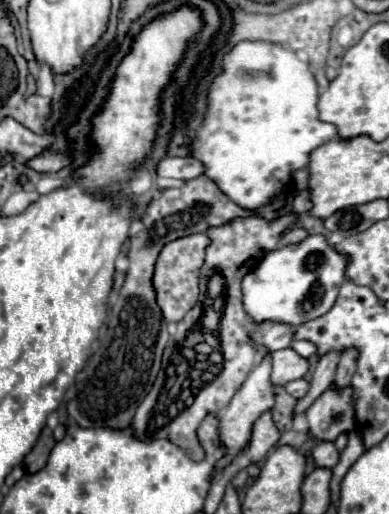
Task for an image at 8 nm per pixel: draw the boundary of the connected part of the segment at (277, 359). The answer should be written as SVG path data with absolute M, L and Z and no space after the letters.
M292 348L272 352L272 384L284 386L290 380L302 378L308 372L308 358L300 356Z

